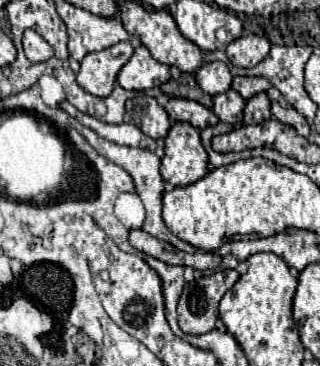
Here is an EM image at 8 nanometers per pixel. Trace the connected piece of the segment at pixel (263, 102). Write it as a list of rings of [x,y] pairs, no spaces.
[[[257,93],[257,97],[251,97],[245,103],[243,109],[243,123],[245,125],[257,125],[261,121],[271,119],[271,103],[265,93]]]

